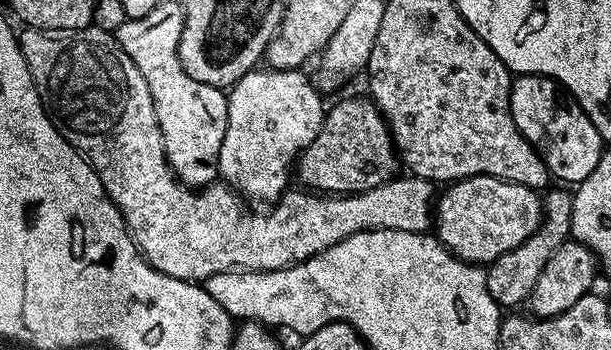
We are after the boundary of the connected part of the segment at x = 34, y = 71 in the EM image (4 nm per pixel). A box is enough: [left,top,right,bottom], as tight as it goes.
[17,24,436,283]

